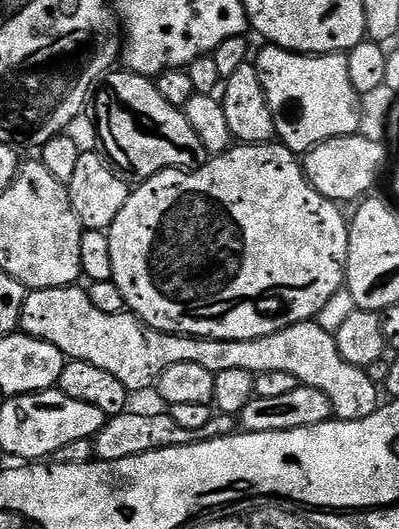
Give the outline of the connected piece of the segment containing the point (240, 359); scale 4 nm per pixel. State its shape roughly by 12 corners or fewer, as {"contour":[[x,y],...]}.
{"contour":[[81,286],[30,291],[21,330],[148,389],[172,365],[292,373],[341,421],[379,384],[311,321],[196,339],[104,313]]}

